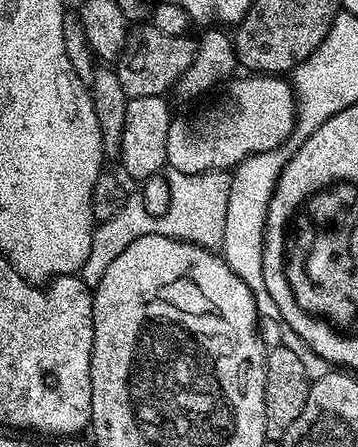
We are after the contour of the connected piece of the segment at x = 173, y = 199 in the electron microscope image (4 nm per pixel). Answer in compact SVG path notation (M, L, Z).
M169 169L164 177L165 185L169 188L169 206L162 217L153 218L148 207L139 198L130 196L122 201L121 209L114 217L100 222L94 228L91 255L87 255L87 263L83 263L79 271L80 277L90 287L96 286L97 281L103 279L103 271L111 267L111 259L115 259L115 255L119 255L123 247L131 247L131 243L135 243L135 239L143 235L158 233L164 237L190 241L192 245L201 245L204 249L220 250L223 227L227 227L227 199L231 196L230 174L210 169L204 173L187 175L183 171Z

